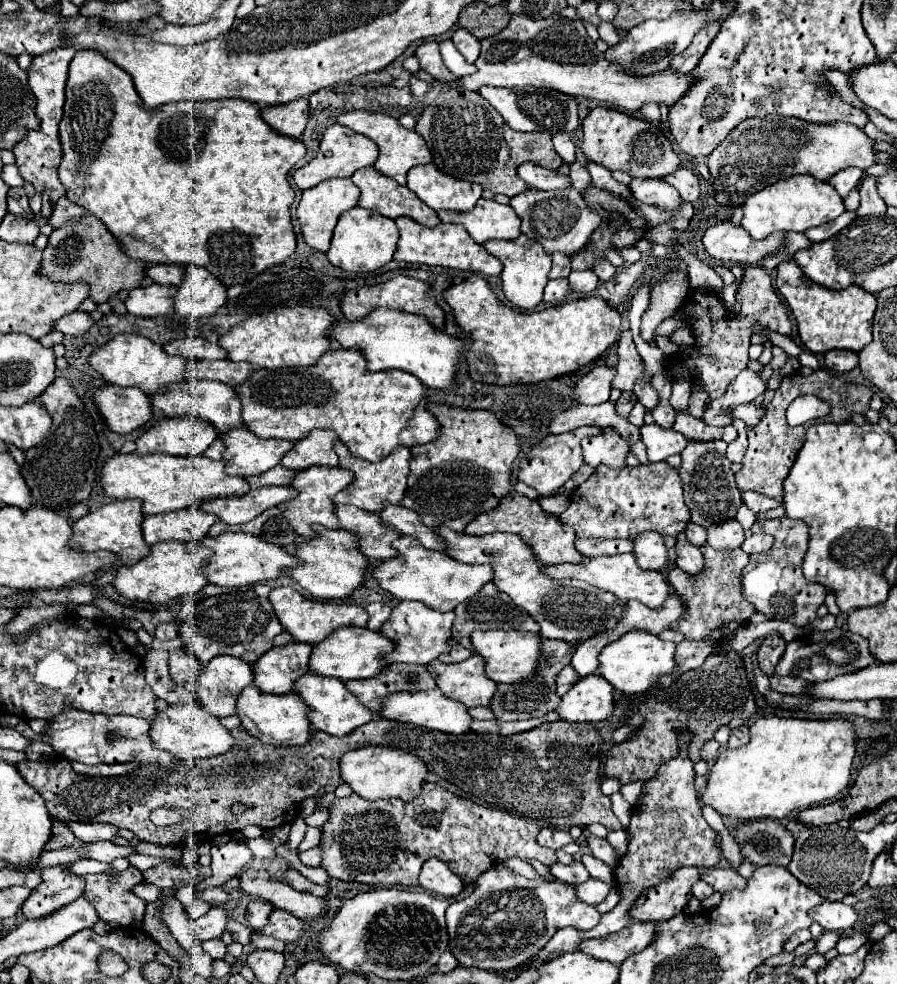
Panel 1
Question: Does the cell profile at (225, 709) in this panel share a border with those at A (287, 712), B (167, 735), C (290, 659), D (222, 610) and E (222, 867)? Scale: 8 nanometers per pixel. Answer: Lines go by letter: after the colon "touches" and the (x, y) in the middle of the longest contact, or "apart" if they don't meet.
A: touches (238, 696)
B: touches (206, 710)
C: touches (252, 673)
D: touches (229, 654)
E: apart

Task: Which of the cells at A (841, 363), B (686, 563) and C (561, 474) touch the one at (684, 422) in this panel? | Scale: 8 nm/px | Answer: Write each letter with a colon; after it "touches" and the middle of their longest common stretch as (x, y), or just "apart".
A: apart
B: apart
C: apart

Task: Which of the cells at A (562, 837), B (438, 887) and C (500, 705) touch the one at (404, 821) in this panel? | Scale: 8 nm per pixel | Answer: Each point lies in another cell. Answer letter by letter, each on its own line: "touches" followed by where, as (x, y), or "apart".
A: touches (543, 845)
B: touches (442, 861)
C: apart

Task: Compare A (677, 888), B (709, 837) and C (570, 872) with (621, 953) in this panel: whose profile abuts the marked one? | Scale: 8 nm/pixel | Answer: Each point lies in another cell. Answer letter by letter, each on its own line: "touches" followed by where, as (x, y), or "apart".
A: touches (644, 921)
B: touches (602, 937)
C: apart

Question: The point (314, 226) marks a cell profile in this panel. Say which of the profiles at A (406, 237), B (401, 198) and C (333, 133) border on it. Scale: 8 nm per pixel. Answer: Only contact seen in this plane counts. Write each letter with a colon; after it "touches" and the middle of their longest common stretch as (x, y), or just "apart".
A: apart
B: touches (358, 187)
C: touches (327, 179)

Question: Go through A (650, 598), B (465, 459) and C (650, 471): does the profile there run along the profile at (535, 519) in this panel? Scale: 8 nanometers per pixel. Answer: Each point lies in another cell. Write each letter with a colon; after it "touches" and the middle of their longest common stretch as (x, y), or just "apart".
A: touches (563, 563)
B: touches (486, 511)
C: touches (568, 525)

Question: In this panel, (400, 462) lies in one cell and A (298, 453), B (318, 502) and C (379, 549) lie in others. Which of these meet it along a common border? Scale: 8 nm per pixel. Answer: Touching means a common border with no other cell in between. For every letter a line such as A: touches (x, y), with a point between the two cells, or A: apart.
A: touches (335, 452)
B: touches (346, 486)
C: touches (356, 507)

